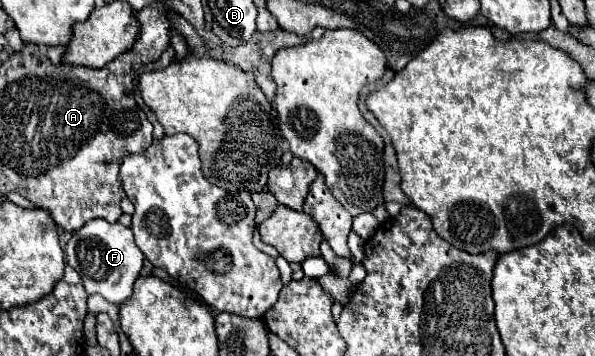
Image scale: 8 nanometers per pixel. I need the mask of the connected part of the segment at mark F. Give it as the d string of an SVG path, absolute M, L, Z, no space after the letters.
M95 218L71 236L65 246L65 260L73 270L77 270L77 274L81 274L89 296L101 294L105 300L121 304L133 292L133 284L143 266L143 252L137 248L131 228L125 228L119 222L109 224L103 218Z

